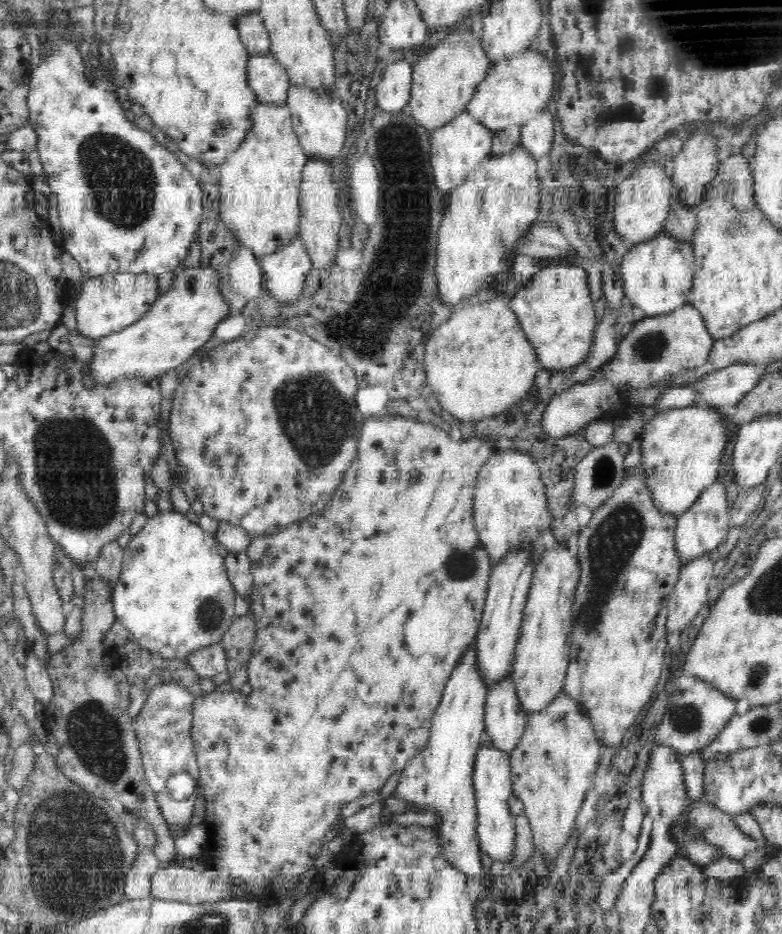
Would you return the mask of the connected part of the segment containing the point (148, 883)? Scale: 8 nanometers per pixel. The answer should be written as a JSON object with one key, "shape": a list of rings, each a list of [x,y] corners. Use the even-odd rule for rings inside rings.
{"shape":[[[149,848],[139,850],[134,864],[125,874],[124,896],[127,900],[138,900],[151,896],[153,874],[160,862]]]}

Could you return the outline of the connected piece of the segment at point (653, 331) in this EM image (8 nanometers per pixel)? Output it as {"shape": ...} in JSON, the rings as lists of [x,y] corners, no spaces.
{"shape":[[[682,304],[675,311],[668,314],[658,316],[647,316],[642,320],[632,323],[631,328],[623,332],[624,340],[620,342],[616,348],[616,354],[610,362],[610,370],[608,374],[604,374],[602,378],[593,378],[585,383],[579,383],[573,387],[564,389],[560,394],[554,395],[544,414],[542,414],[541,424],[543,433],[548,437],[566,437],[576,434],[576,432],[586,428],[588,424],[606,420],[616,423],[620,420],[630,406],[629,392],[638,388],[648,388],[656,386],[659,383],[668,383],[674,377],[680,375],[684,370],[702,366],[710,354],[713,338],[706,328],[704,319],[695,306],[690,304]]]}

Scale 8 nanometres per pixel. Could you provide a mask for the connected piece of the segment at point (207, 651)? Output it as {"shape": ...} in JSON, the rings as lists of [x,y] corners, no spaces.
{"shape":[[[220,643],[210,647],[199,648],[186,656],[186,663],[198,673],[200,678],[212,678],[220,672],[226,671],[226,653]]]}

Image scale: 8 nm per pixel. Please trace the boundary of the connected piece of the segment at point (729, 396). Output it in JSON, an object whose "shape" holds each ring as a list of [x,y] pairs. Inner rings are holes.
{"shape":[[[732,364],[691,383],[698,396],[711,407],[730,410],[746,396],[764,376],[758,364]]]}

